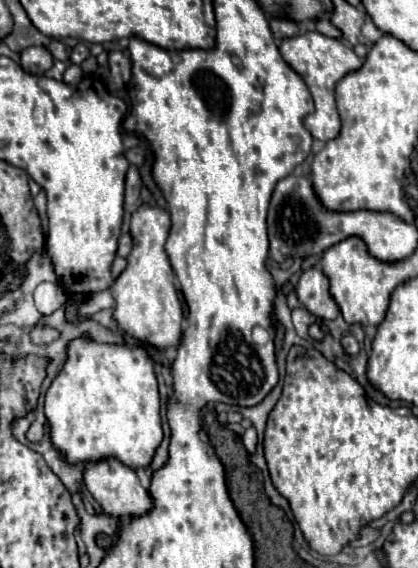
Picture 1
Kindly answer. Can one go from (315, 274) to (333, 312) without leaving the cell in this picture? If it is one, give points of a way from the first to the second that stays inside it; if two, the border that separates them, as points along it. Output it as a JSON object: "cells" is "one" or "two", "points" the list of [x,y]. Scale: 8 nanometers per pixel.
{"cells":"one","points":[[320,293]]}

